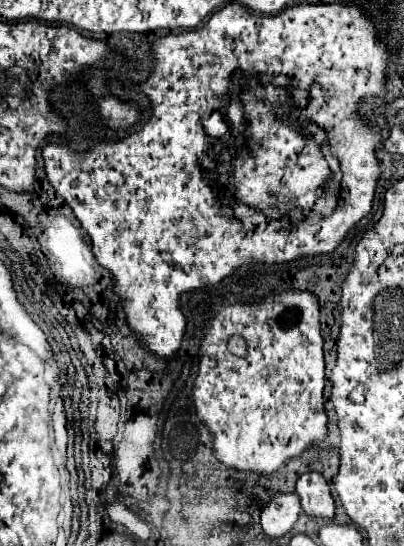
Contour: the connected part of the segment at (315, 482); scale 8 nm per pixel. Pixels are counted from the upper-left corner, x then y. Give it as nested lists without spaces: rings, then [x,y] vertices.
[[[303,473],[297,479],[295,493],[301,497],[301,507],[307,515],[321,517],[321,519],[333,519],[335,517],[333,495],[331,495],[329,485],[327,485],[323,475]]]

